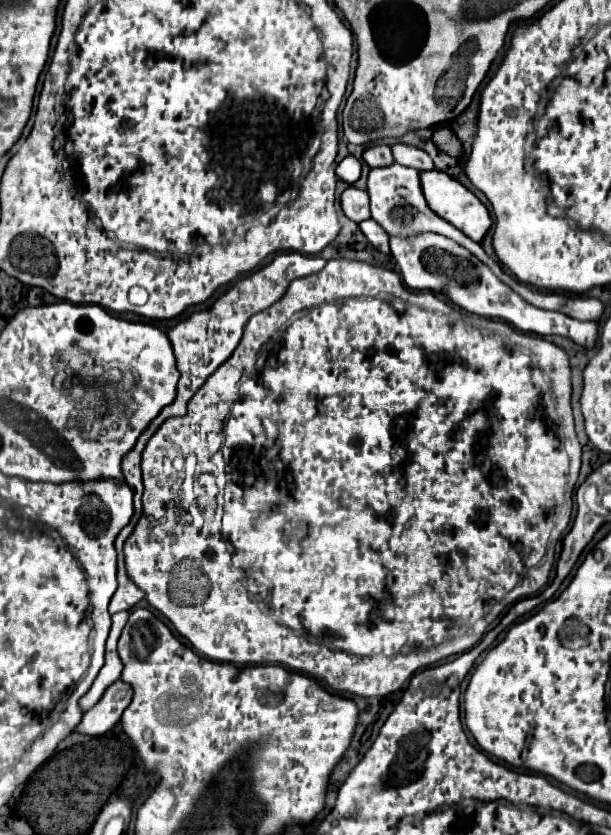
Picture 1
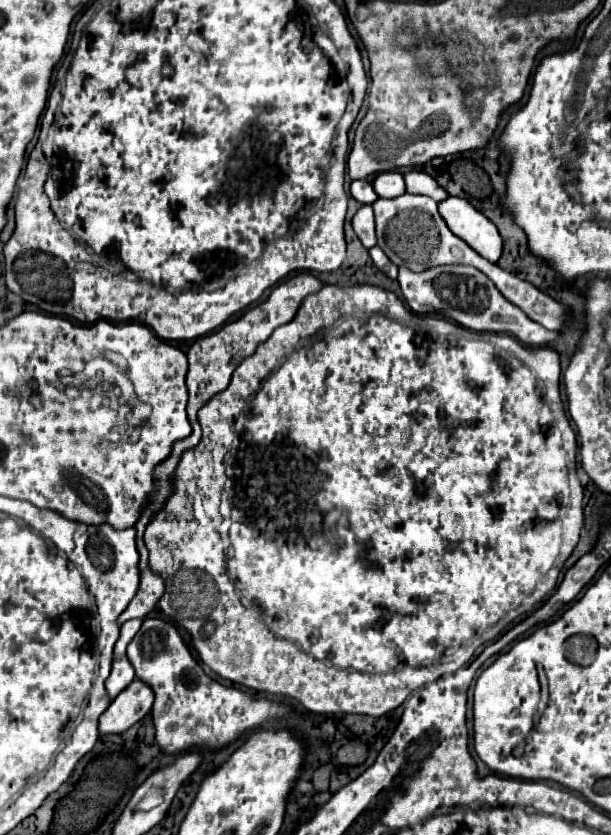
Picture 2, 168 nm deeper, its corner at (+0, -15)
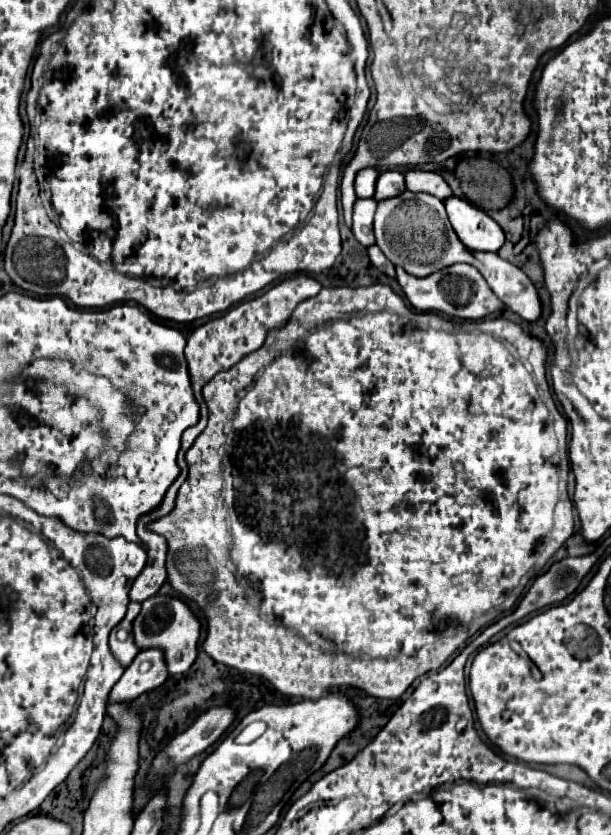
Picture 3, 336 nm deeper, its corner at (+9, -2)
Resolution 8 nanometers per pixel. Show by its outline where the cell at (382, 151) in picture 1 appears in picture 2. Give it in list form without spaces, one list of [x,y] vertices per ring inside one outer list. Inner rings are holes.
[[[386,171],[386,173],[376,175],[374,189],[376,189],[378,197],[384,197],[384,199],[394,199],[396,195],[404,195],[406,193],[404,179],[396,171]]]

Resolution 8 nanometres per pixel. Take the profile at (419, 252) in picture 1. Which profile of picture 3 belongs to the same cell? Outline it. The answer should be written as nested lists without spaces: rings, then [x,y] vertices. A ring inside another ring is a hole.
[[[453,264],[449,268],[433,272],[427,278],[417,278],[413,274],[407,274],[401,266],[397,266],[395,270],[397,270],[397,282],[403,288],[403,294],[407,296],[409,304],[419,312],[441,312],[461,320],[479,320],[497,310],[505,310],[503,302],[499,302],[499,298],[487,286],[485,278],[471,264]]]

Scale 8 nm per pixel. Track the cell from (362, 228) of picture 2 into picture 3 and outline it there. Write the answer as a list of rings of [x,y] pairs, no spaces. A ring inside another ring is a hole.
[[[359,198],[353,204],[353,234],[355,238],[363,244],[363,246],[371,246],[375,244],[371,226],[373,226],[373,214],[375,214],[375,200],[373,198]]]

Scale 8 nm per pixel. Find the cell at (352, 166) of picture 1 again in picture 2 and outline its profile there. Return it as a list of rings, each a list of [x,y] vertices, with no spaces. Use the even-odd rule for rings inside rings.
[[[352,181],[350,193],[352,193],[352,197],[354,197],[356,201],[360,201],[362,205],[372,205],[372,203],[378,199],[372,183],[368,183],[368,181]]]

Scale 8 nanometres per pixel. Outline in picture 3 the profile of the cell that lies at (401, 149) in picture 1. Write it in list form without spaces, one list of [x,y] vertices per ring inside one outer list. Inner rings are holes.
[[[409,168],[409,170],[405,170],[405,186],[407,186],[407,190],[435,194],[441,200],[451,196],[451,188],[447,186],[447,182],[437,172]]]

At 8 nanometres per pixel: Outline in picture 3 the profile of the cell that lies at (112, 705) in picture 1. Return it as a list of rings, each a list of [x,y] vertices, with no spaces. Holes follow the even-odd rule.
[[[143,650],[135,656],[129,668],[125,668],[119,682],[113,686],[107,704],[131,702],[137,696],[155,690],[167,680],[167,670],[163,670],[163,656],[159,650]]]

